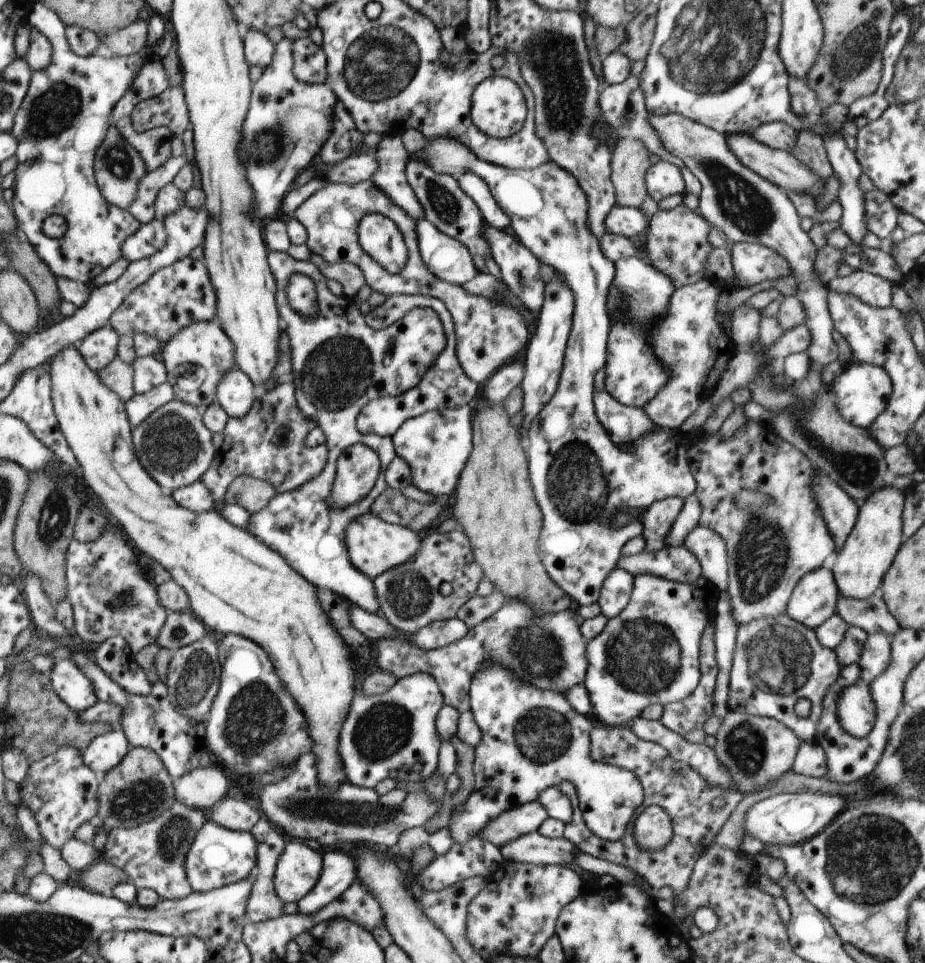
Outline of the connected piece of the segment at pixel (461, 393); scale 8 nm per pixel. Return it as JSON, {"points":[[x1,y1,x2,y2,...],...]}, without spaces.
{"points":[[389,296,381,306,373,308,367,316,365,316,365,324,371,326,373,330,385,330,387,326,395,324,397,320,401,320,403,316,407,316,411,310,415,308,431,308,441,324,443,324,443,332,445,332,445,348,441,352,441,356,437,356,437,360,431,364,431,368,427,370,427,374,421,378,421,382,403,392,399,398,381,398,381,400,375,400,375,402,369,402,367,406,361,408,361,412,357,414,357,420,355,420,355,426,361,434,377,434,377,436,383,436,383,438,391,438,397,428,405,422,405,420,411,420,411,418,417,418,425,412,437,412,437,410,449,410,449,408,463,408,463,406,469,406,473,402,473,396,477,394,477,390,481,390,481,386,473,380,467,378,467,374,463,372,463,366,461,362,457,360,457,338,455,338,455,326,453,326,453,320,451,320,451,314,447,312,445,304,441,300,435,300,435,298,429,298,429,296]]}

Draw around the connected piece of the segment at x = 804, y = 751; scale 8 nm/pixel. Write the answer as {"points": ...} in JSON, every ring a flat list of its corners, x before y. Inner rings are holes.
{"points":[[801,742,799,750,795,754,791,772,797,772,801,776,809,778,823,778,827,774,827,760,825,760,825,750,815,742]]}

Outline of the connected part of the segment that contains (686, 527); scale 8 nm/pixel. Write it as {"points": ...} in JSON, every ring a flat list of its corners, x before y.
{"points":[[691,494,683,500,683,508,677,514,677,518,673,520,673,524,665,536,665,546,669,546,669,548,683,546,687,534,699,526,699,516,701,516,701,504,699,504,697,496]]}

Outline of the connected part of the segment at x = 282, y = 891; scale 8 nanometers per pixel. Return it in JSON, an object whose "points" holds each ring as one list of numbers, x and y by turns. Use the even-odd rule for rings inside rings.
{"points":[[287,842,273,874,275,894,285,904,297,904,313,890,323,868,323,852,315,852,305,844]]}

